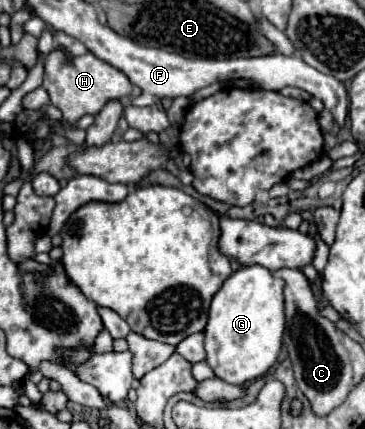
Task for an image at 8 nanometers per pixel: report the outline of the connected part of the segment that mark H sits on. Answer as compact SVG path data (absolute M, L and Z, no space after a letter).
M55 48L45 58L43 88L49 92L51 104L63 112L63 120L75 124L85 114L97 114L109 100L127 98L131 94L133 84L121 70L115 70L115 66L103 62L93 52L87 52L83 56L73 56L71 62L67 62L67 54Z

